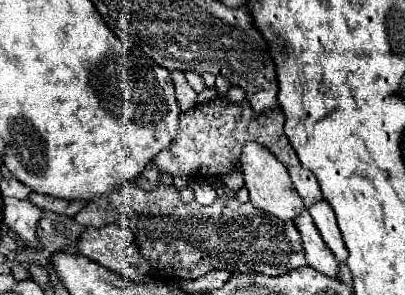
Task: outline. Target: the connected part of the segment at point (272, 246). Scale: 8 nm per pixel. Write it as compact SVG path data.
M123 183L109 195L99 195L91 199L75 216L84 227L99 228L99 225L117 223L131 229L135 235L137 249L141 257L155 269L157 273L169 279L197 279L213 269L225 269L233 273L263 273L263 275L283 275L293 269L305 267L305 255L299 243L299 233L293 223L279 221L279 217L271 217L251 203L239 203L235 197L221 199L217 197L209 207L203 207L195 201L185 203L179 197L179 191L171 185L159 185L153 191L143 191L135 183Z

